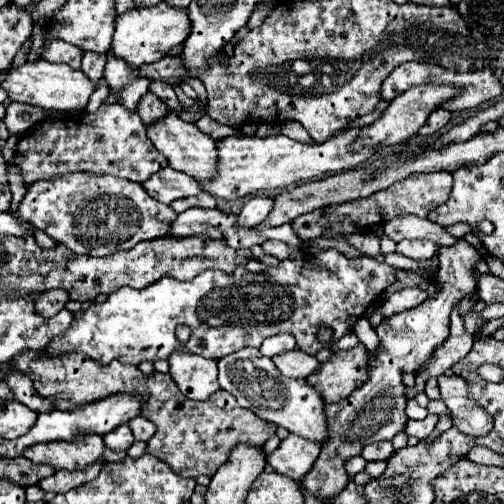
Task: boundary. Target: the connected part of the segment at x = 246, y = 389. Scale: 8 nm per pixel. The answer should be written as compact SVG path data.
M241 348L239 352L221 358L219 384L223 390L231 392L243 408L251 410L263 420L287 428L291 434L319 444L323 444L329 436L323 396L313 386L309 386L305 378L283 380L279 372L273 372L271 360L265 358L257 348Z

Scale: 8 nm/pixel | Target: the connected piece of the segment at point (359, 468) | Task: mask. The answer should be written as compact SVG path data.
M355 456L355 458L351 458L351 460L347 460L347 464L345 464L345 470L347 470L347 474L349 476L355 476L357 472L363 472L365 470L365 458L363 456Z

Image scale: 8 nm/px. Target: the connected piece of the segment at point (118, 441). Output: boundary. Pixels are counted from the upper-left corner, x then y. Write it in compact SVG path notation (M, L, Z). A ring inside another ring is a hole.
M125 424L125 426L119 426L119 428L111 430L111 432L103 438L103 442L105 442L105 446L111 448L111 450L127 450L127 448L135 442L135 438L133 438L133 434L131 434L131 428Z

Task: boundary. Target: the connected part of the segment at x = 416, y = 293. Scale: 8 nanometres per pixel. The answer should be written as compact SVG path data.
M403 288L395 294L391 294L385 302L383 302L383 314L385 316L391 316L391 314L397 314L397 312L403 312L403 310L409 310L413 306L419 306L421 302L425 302L429 294L421 288Z

